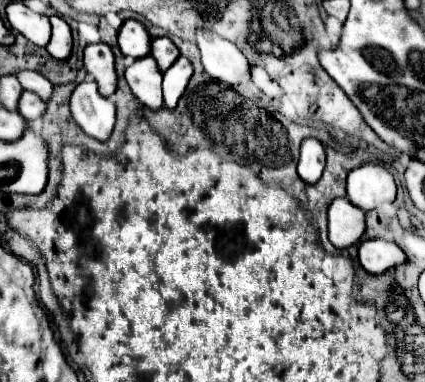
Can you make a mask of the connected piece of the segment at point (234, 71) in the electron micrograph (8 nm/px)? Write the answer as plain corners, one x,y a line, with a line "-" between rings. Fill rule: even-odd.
199,31
197,47
201,51
201,63
207,75
215,81
239,85
243,79
249,77
251,65
241,55
241,51
227,39
221,39
211,31

